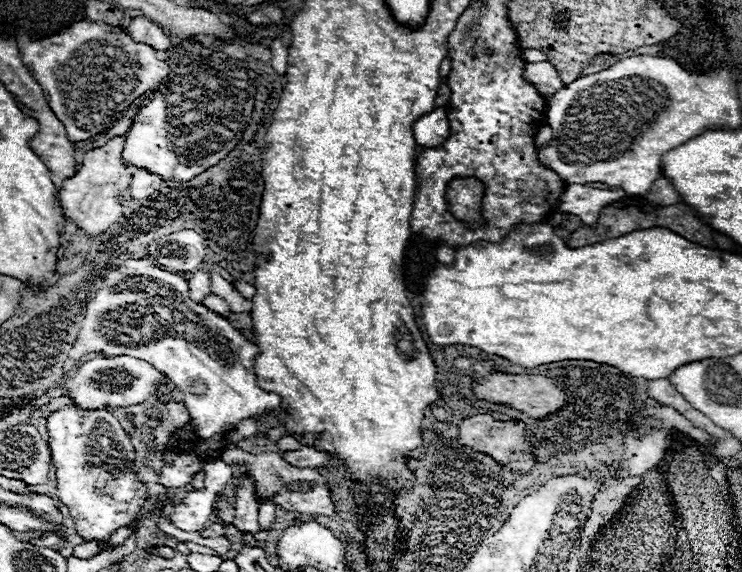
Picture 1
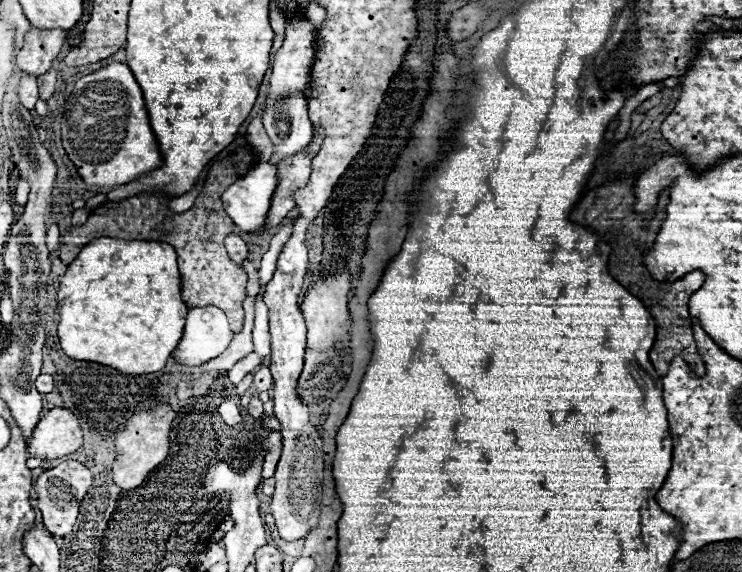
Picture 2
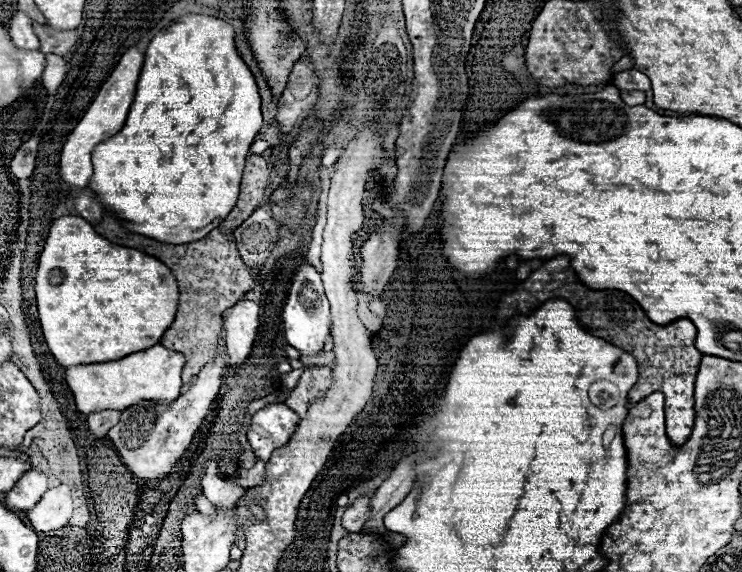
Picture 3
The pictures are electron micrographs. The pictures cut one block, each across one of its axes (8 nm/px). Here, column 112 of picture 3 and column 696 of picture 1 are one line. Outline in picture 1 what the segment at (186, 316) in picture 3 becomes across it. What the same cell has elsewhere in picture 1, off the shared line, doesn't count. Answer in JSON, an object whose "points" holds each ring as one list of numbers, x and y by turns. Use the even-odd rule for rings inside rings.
{"points":[[626,196,610,206,604,206,600,210,600,222,596,228,578,228,576,232,572,232,570,240,566,242,568,246,572,248,582,248,582,246,588,246,588,244,594,244,594,242,604,242,604,240,610,240,610,238,618,238,618,236,624,236,624,234,630,234,634,230,646,230,646,228,654,228,654,226,662,226,662,228,668,228,680,236,684,236,686,240,690,242,696,242,696,244,702,244,706,248,716,248,716,242,714,242,714,236,712,236,712,230,700,222,700,218,696,216,696,212,692,212,690,206,686,204,672,204,672,206,652,206,648,202,642,202,640,196]]}

